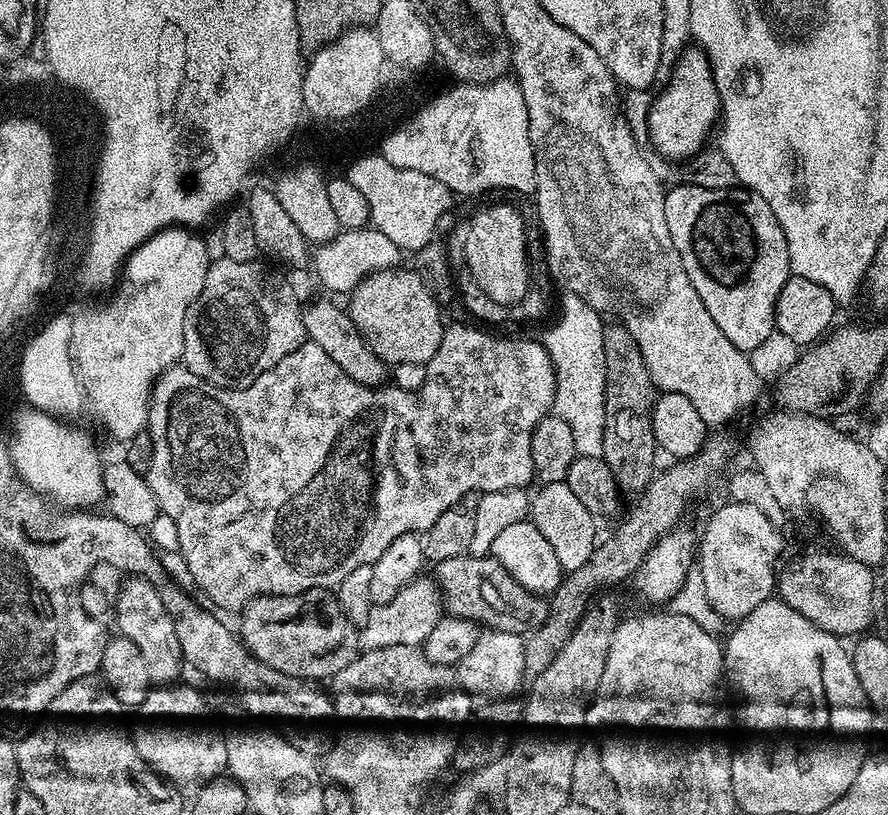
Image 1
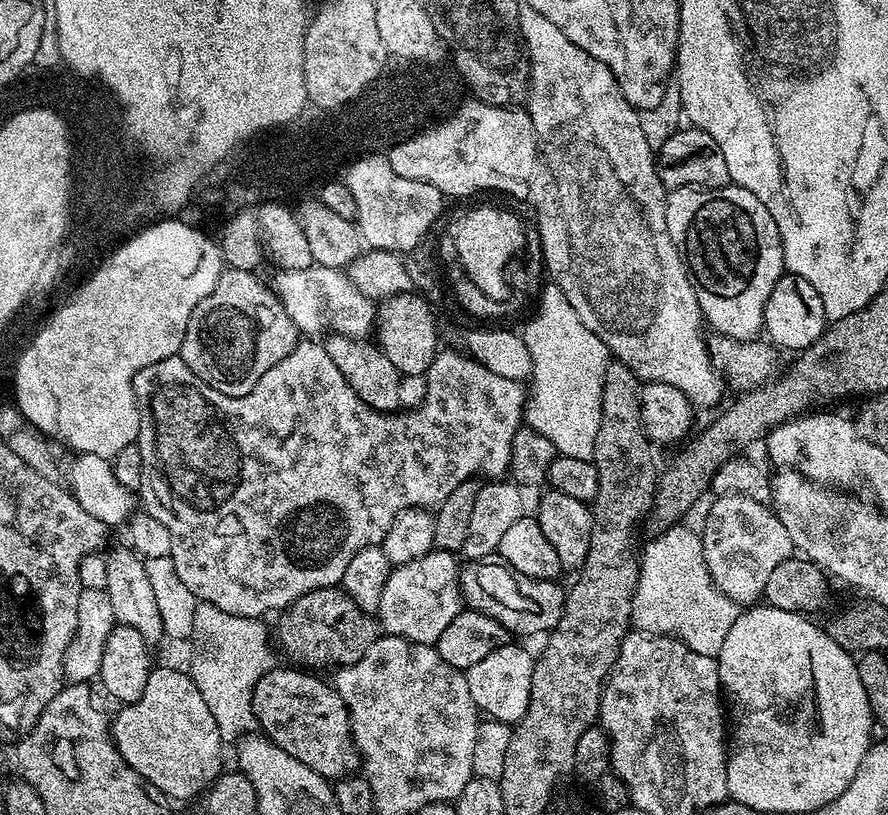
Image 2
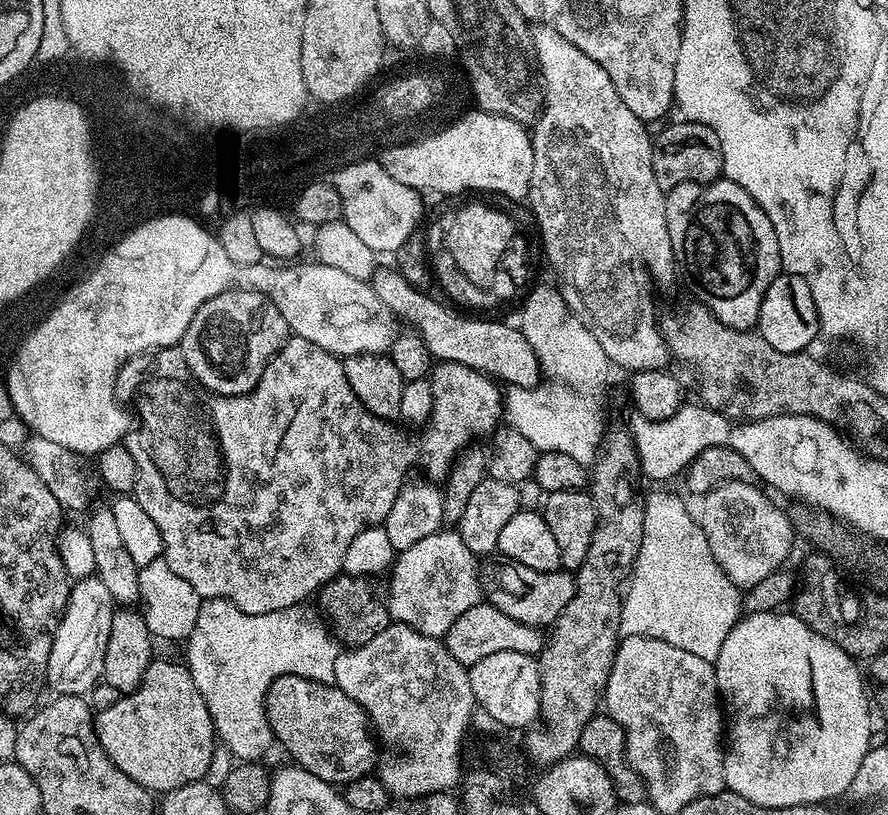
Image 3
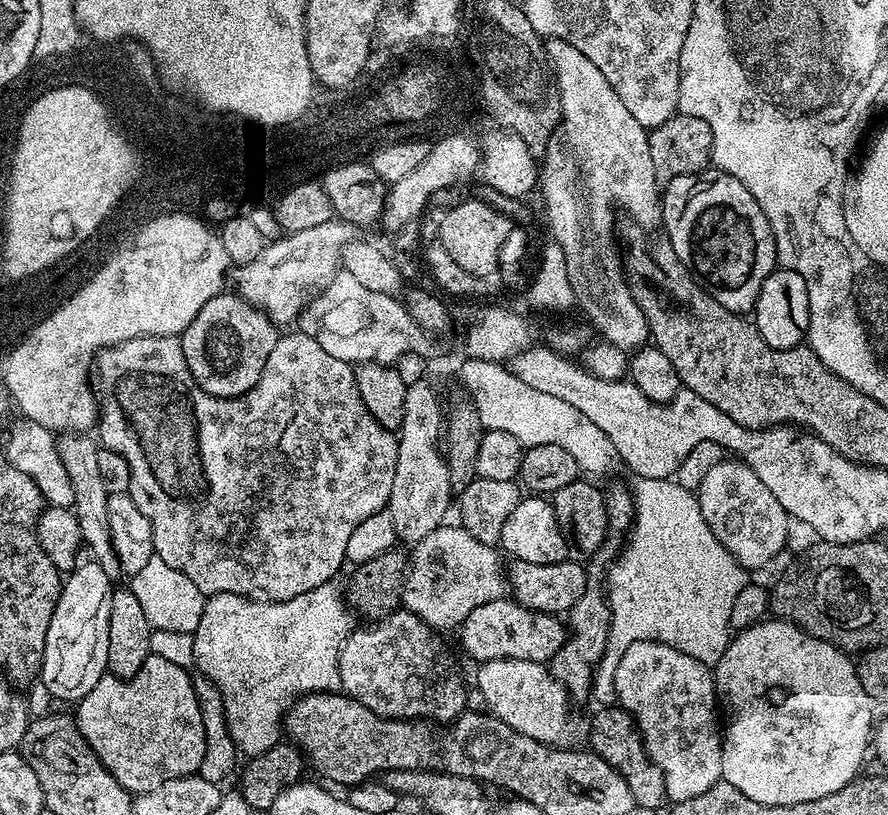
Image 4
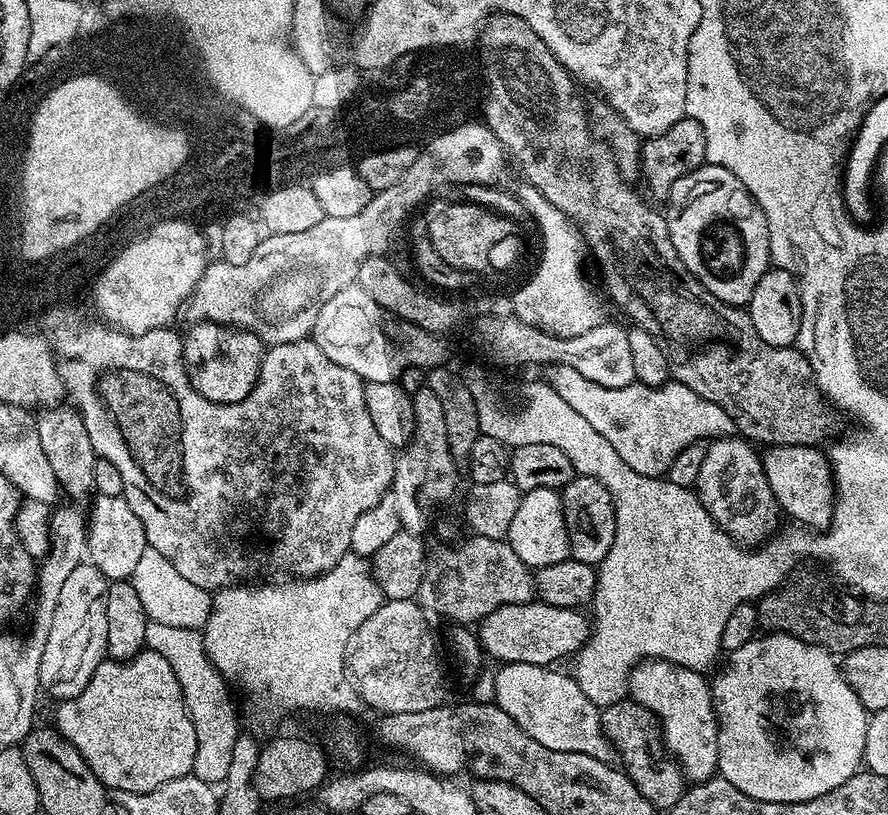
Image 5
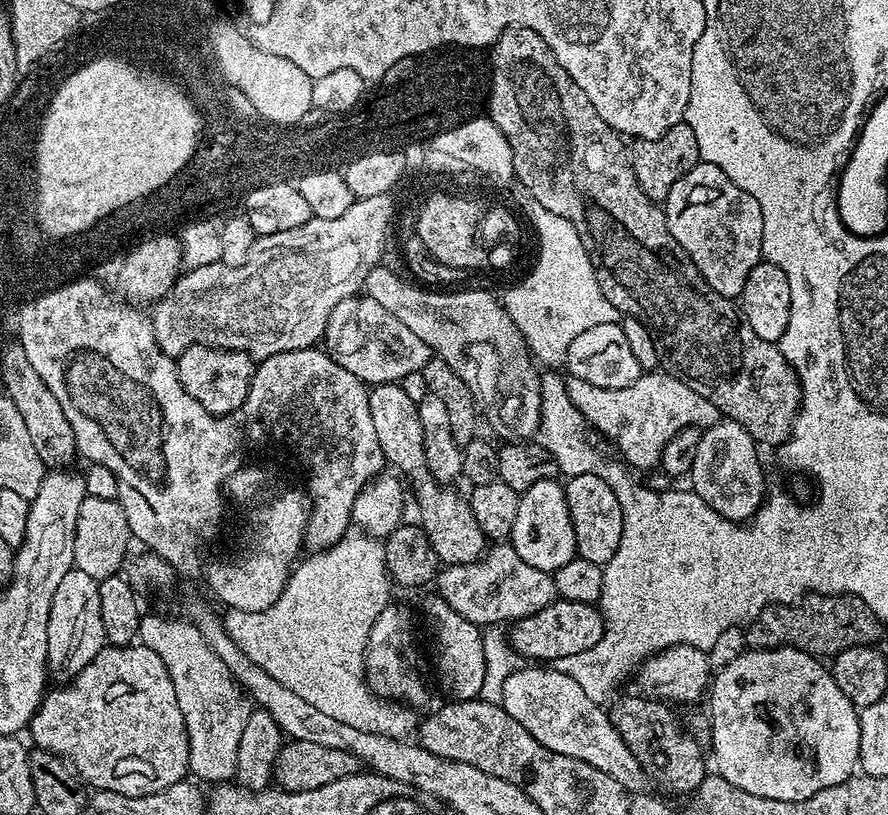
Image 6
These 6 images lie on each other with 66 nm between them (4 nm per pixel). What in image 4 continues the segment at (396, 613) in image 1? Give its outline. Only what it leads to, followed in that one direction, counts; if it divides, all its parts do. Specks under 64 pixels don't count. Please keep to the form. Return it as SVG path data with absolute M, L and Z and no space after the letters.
M445 522L430 530L430 534L411 549L408 574L404 578L403 611L422 618L422 622L437 630L459 629L478 606L503 597L506 592L506 568L503 563L500 565L501 553L491 544L478 542L466 529L452 524Z

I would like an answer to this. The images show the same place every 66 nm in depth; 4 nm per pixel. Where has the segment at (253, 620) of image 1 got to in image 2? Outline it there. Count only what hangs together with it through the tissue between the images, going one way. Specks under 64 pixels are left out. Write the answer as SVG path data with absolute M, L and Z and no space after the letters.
M340 586L319 588L310 594L302 594L302 598L283 609L279 616L276 632L274 628L274 640L278 648L280 643L281 650L292 659L289 661L316 670L320 670L323 664L343 666L358 662L358 658L362 658L362 654L366 654L366 650L370 650L370 646L378 639L377 617L363 612L354 598Z

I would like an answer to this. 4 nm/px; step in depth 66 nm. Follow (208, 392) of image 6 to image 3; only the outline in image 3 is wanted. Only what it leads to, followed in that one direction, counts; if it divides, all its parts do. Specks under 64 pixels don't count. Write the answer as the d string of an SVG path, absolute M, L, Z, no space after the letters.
M236 286L210 298L197 310L178 347L184 356L186 366L192 372L192 377L203 388L209 392L217 392L219 396L244 396L262 378L266 366L280 347L287 342L289 335L286 318L282 318L278 306L274 306L272 300L269 300L264 293L247 286Z

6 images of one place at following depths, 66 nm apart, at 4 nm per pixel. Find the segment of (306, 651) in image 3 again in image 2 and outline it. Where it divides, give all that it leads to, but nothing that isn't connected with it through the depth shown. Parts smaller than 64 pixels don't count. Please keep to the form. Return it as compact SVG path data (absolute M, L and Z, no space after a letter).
M200 602L194 610L193 626L199 635L208 636L208 649L193 658L190 675L210 714L214 714L221 736L228 742L239 741L257 727L252 705L254 686L258 686L258 678L274 666L270 632L260 624L263 623L259 619L226 614L213 604Z

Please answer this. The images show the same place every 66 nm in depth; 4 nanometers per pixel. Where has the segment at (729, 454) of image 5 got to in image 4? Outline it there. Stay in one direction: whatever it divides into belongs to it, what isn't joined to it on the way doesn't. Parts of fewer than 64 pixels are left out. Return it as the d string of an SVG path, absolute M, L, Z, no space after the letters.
M725 458L718 462L718 466L711 467L706 478L702 478L696 501L700 503L706 526L714 530L714 538L718 538L718 542L722 542L722 546L746 570L770 563L788 540L788 512L770 494L751 466L739 458Z

